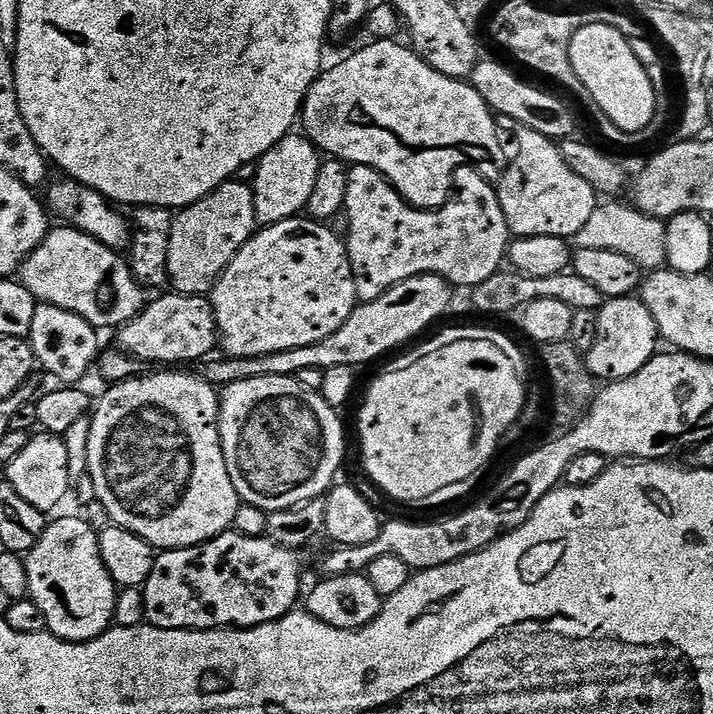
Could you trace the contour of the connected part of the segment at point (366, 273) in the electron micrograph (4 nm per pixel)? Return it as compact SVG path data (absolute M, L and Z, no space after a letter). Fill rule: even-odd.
M357 164L348 169L348 189L346 190L346 198L344 199L343 211L348 212L348 236L346 235L346 243L348 246L348 257L352 263L352 277L356 283L356 299L360 302L367 302L378 298L386 290L390 290L398 282L402 282L411 276L425 276L426 274L434 274L440 276L443 280L448 281L453 286L461 284L465 290L471 289L473 286L486 282L495 272L501 271L502 257L505 255L506 249L510 243L510 233L508 231L508 223L504 217L504 211L500 205L500 199L496 197L496 188L488 185L484 180L472 180L469 184L464 184L456 192L456 197L452 201L441 203L440 207L431 210L422 208L414 208L396 193L396 188L391 182L386 180L380 172L375 172L370 166L365 164Z

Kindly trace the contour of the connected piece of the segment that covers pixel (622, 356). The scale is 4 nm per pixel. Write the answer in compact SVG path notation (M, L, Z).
M636 296L611 297L596 314L592 348L586 352L585 363L595 379L611 382L632 377L652 360L660 344L660 335L649 308Z

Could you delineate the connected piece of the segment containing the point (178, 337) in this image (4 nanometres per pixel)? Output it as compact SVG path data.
M171 295L153 304L152 301L145 303L142 311L119 329L119 347L137 361L149 360L156 364L152 366L188 366L191 360L203 361L215 353L212 351L217 351L216 315L211 299L207 295Z

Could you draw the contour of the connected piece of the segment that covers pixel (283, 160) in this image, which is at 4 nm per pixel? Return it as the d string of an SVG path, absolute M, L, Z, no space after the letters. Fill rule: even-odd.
M303 134L283 136L255 165L257 168L254 191L257 217L264 222L275 222L303 213L314 190L316 172L320 169L321 163L316 145L307 136Z

